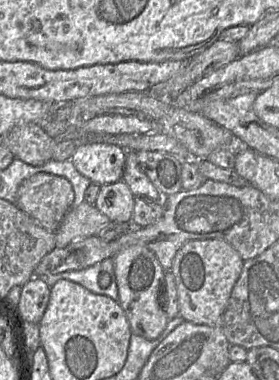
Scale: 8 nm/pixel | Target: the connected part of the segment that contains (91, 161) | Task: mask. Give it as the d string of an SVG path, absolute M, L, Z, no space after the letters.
M86 142L71 157L74 167L92 183L104 186L122 180L127 151L105 142Z

